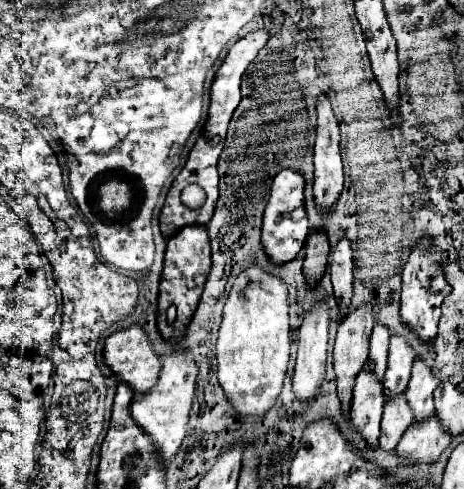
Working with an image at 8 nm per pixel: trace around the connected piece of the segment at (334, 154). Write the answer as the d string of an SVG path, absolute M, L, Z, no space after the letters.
M325 94L317 98L317 130L315 130L315 184L313 196L319 210L327 212L343 190L343 166L339 154L339 124L331 102Z

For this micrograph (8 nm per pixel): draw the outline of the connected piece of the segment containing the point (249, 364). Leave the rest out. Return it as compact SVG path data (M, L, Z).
M253 264L233 282L217 338L219 384L239 414L265 414L275 404L285 380L289 346L287 284Z

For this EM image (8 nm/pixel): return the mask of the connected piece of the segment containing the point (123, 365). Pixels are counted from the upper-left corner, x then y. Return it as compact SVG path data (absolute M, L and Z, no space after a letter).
M137 324L113 332L105 340L105 352L103 352L103 356L105 356L105 364L119 376L119 380L125 382L125 384L129 384L135 392L149 392L155 386L157 378L159 378L161 356L153 350L153 344L149 342L149 336Z

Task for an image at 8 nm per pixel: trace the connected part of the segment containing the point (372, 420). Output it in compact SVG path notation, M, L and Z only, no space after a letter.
M369 364L363 366L361 374L355 378L353 400L351 400L351 422L359 428L361 436L369 442L369 446L377 446L379 442L379 422L385 404L383 382L375 378Z

